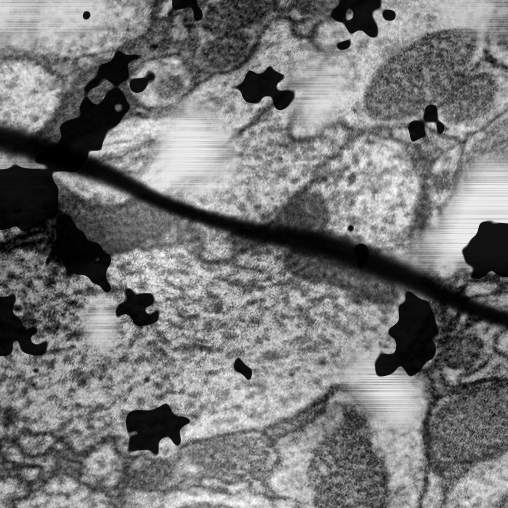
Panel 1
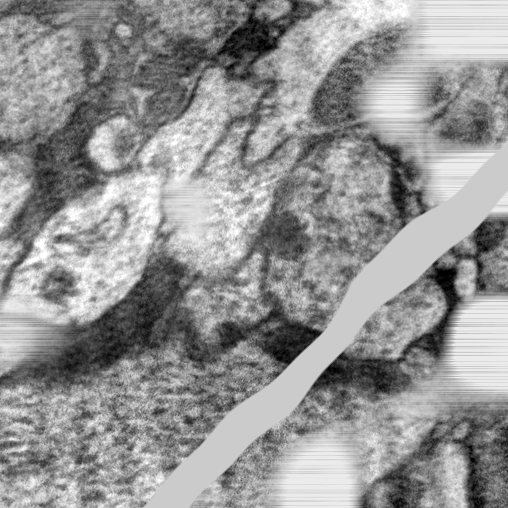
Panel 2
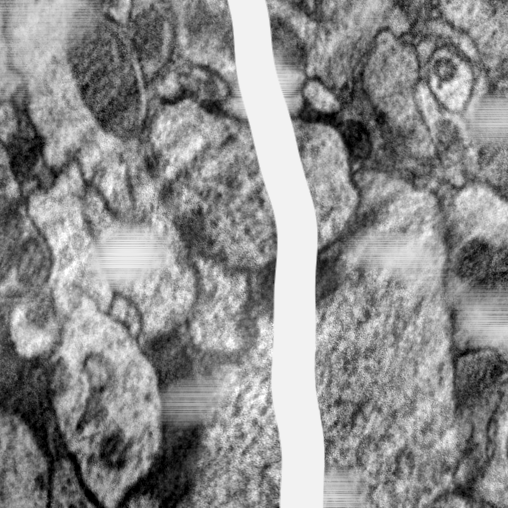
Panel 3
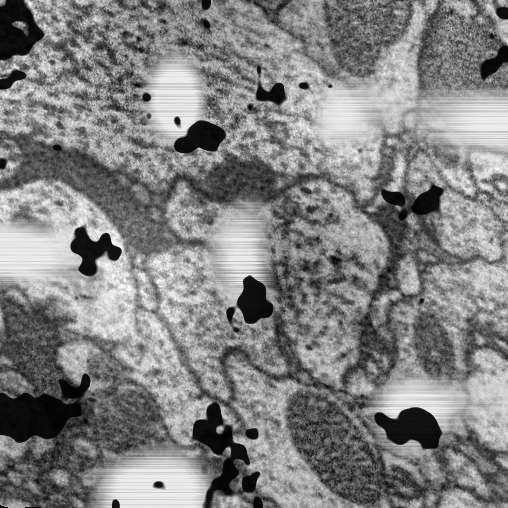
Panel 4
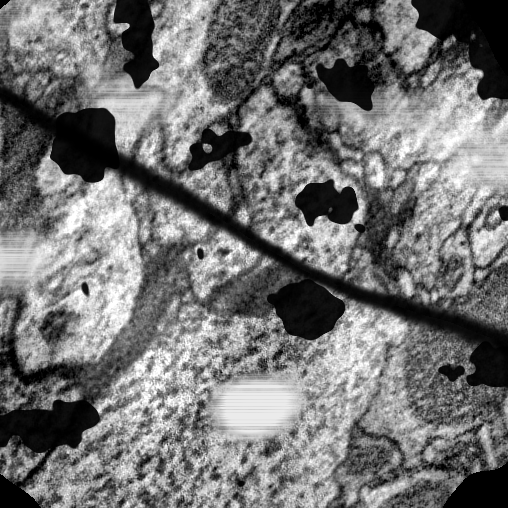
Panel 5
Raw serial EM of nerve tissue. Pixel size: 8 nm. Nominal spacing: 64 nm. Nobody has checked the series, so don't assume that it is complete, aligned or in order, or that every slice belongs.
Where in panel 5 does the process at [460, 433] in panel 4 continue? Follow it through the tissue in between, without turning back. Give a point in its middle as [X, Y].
[363, 14]

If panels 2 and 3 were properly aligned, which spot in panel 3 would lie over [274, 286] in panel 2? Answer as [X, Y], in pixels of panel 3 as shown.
[229, 266]

